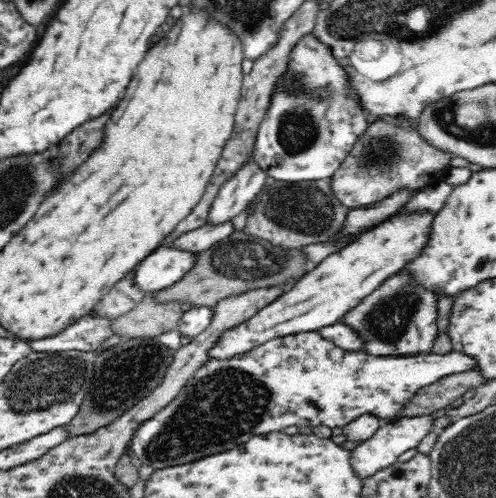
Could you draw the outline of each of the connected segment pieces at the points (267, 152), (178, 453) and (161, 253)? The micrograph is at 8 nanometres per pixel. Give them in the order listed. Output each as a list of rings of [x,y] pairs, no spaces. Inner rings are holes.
[[[308,34],[297,46],[292,54],[290,54],[290,62],[288,62],[287,70],[296,75],[296,80],[306,78],[306,82],[314,88],[318,88],[312,94],[318,96],[310,96],[310,100],[306,100],[306,96],[302,94],[288,94],[285,88],[273,89],[271,95],[271,106],[267,111],[267,116],[262,120],[260,128],[258,128],[258,136],[254,146],[253,161],[263,170],[267,176],[272,176],[275,180],[286,182],[304,182],[306,180],[322,180],[329,179],[346,160],[349,152],[354,148],[356,140],[366,132],[368,128],[368,120],[366,113],[356,106],[352,100],[348,100],[346,96],[346,75],[345,72],[337,65],[337,62],[331,57],[330,49],[318,43],[312,35]]]
[[[317,331],[281,336],[277,339],[268,340],[268,342],[260,346],[251,348],[248,352],[243,352],[230,358],[216,359],[209,357],[206,364],[203,364],[194,373],[194,376],[182,386],[179,393],[174,397],[174,400],[170,401],[170,404],[167,404],[160,412],[157,412],[153,417],[150,417],[150,420],[146,420],[146,422],[143,422],[137,428],[134,436],[132,436],[130,453],[133,453],[134,457],[136,456],[136,458],[140,459],[142,465],[151,466],[158,471],[167,467],[191,464],[208,456],[220,454],[220,452],[229,452],[237,448],[238,444],[244,444],[244,442],[250,440],[250,438],[254,438],[254,436],[266,435],[270,434],[270,432],[280,432],[284,428],[288,428],[288,426],[296,426],[296,428],[314,428],[316,426],[326,426],[326,428],[330,429],[344,428],[346,424],[350,424],[350,422],[356,420],[356,418],[360,418],[360,416],[364,416],[364,414],[377,416],[383,424],[394,423],[400,418],[402,408],[406,408],[410,404],[410,400],[416,396],[416,392],[420,388],[434,384],[434,382],[449,374],[462,372],[472,367],[478,367],[475,358],[454,351],[446,354],[446,356],[434,354],[433,352],[416,356],[374,356],[367,353],[364,349],[347,351],[343,348],[338,348],[333,342],[322,338]],[[308,400],[315,400],[315,408],[308,405]]]
[[[171,247],[158,248],[135,268],[132,282],[145,294],[168,288],[188,272],[195,256]]]

